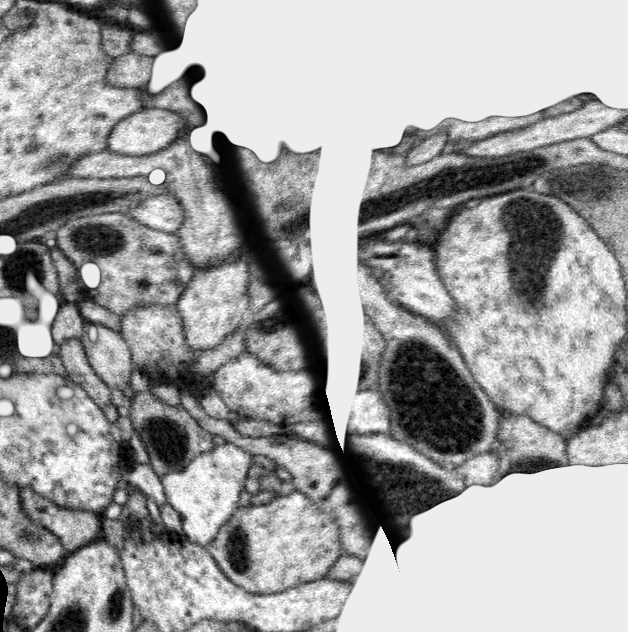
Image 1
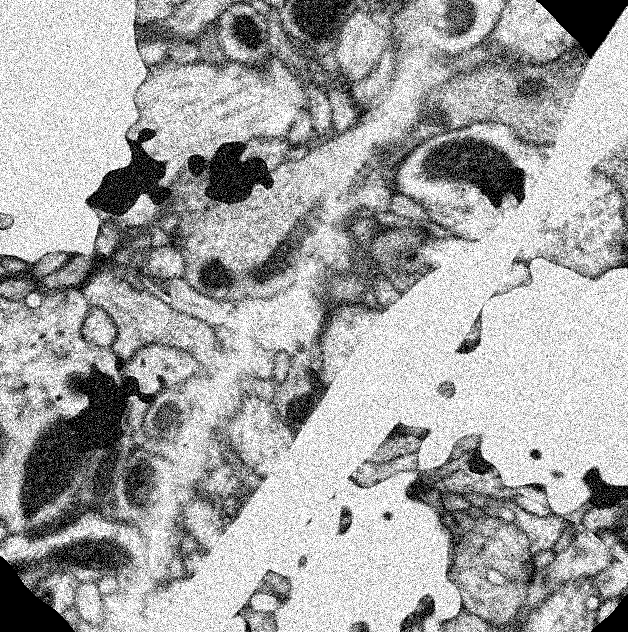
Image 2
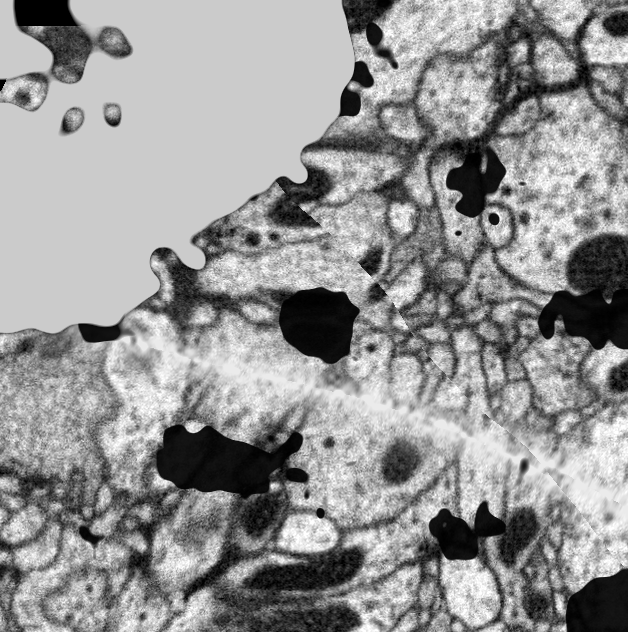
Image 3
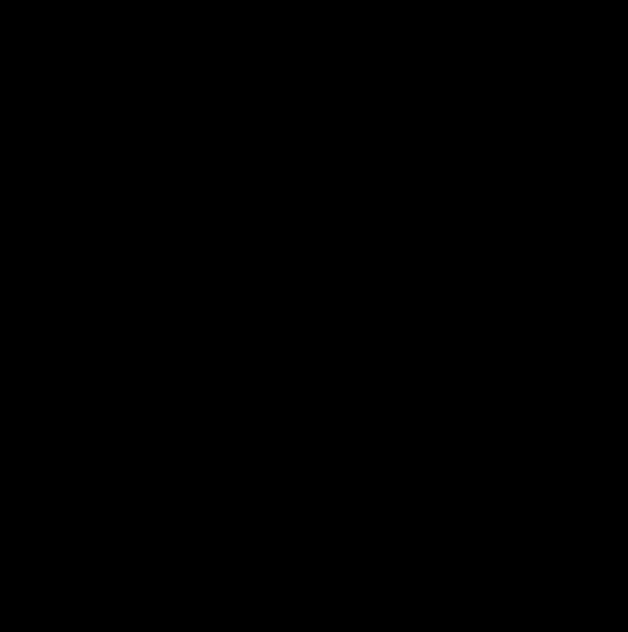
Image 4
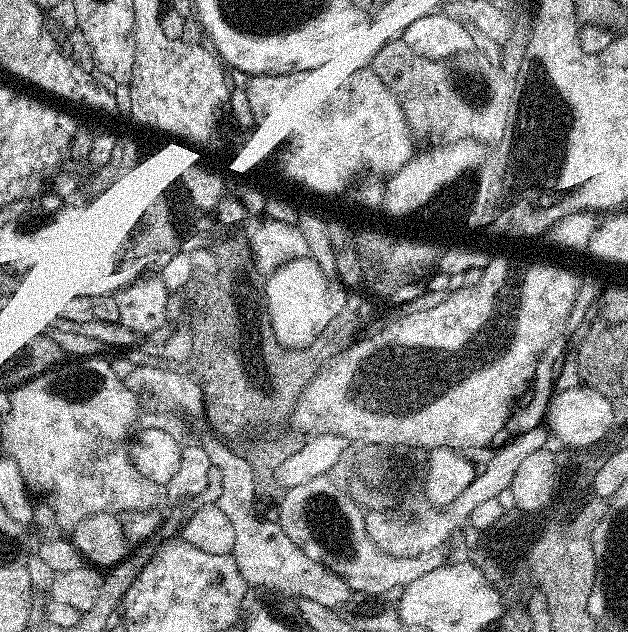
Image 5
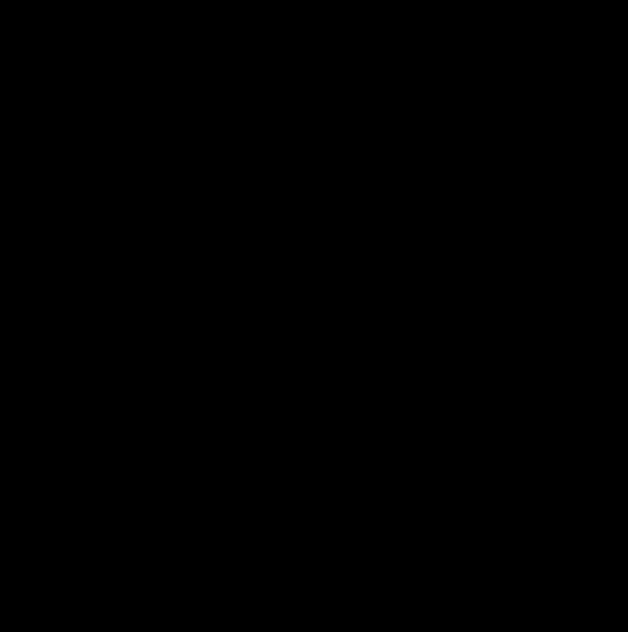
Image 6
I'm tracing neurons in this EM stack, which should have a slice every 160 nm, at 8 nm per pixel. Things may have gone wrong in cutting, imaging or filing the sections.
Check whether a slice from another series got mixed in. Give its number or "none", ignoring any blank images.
none

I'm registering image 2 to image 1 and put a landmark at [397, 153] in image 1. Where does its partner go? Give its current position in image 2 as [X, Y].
[301, 168]

